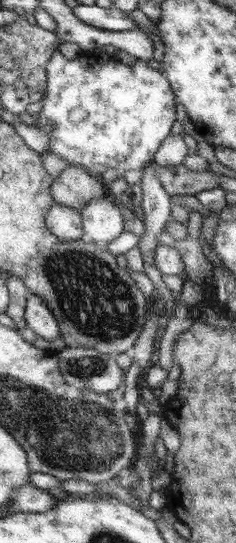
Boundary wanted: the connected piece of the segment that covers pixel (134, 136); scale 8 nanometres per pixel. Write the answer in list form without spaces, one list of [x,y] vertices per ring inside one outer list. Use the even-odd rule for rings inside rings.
[[[56,51],[45,70],[47,88],[41,98],[44,106],[35,127],[49,128],[49,151],[65,159],[67,166],[81,167],[96,176],[114,168],[118,176],[123,177],[125,171],[143,169],[154,160],[177,118],[176,94],[159,69],[149,68],[142,60],[137,60],[132,66],[121,64],[115,57],[107,62],[81,54],[75,59],[67,59]]]

